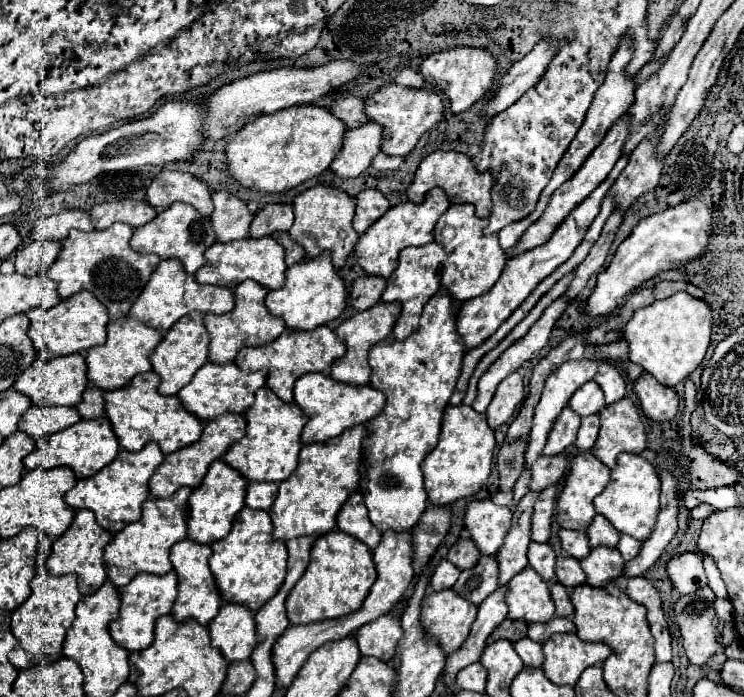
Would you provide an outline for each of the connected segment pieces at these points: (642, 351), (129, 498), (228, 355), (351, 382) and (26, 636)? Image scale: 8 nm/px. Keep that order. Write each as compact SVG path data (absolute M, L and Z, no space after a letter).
M676 292L666 300L656 300L654 304L636 310L634 316L628 320L628 324L624 326L624 334L622 334L622 338L628 342L630 362L642 366L664 386L676 386L696 370L696 366L702 362L710 346L710 336L712 336L712 310L704 300L692 298L688 292Z
M148 442L140 452L126 452L120 450L112 464L102 468L98 474L90 478L82 478L76 482L72 490L66 492L64 500L68 506L76 510L92 510L96 516L96 522L110 534L118 534L126 524L136 522L140 518L142 502L148 500L148 480L154 474L154 470L162 464L164 454L160 452L160 446L156 442Z
M246 280L234 288L234 310L222 316L216 314L206 314L204 316L204 328L210 334L210 344L208 344L208 360L214 364L226 364L236 358L236 354L246 348L246 346L262 346L272 340L276 340L284 330L284 322L278 316L272 316L266 306L264 306L264 294L268 290L254 284L252 280Z
M378 302L376 306L372 306L366 312L358 312L352 318L348 318L346 322L340 324L340 328L336 330L338 338L346 344L346 354L342 358L338 358L338 362L334 362L332 370L330 370L330 378L334 378L336 382L348 384L348 386L364 386L370 380L370 366L368 366L368 352L374 344L378 344L380 340L388 338L392 332L392 326L396 322L400 314L400 302Z
M38 574L32 580L30 588L32 592L26 598L26 602L14 610L12 634L16 638L16 648L10 654L10 662L14 662L18 670L30 668L34 664L52 664L58 658L62 658L62 642L66 638L66 630L74 622L74 608L82 598L72 574Z

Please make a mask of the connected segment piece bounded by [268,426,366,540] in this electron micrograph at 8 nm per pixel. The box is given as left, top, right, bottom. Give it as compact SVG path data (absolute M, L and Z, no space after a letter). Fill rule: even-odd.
M356 426L354 430L342 432L338 438L302 446L298 456L298 466L286 478L278 494L274 498L272 508L268 510L272 520L272 536L276 540L292 540L300 536L326 534L336 528L336 514L350 496L358 488L358 466L362 460L360 442L366 436L364 426Z

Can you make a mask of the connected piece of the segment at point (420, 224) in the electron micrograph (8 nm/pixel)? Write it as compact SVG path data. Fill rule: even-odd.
M434 188L426 194L426 200L420 202L420 204L404 202L404 204L398 204L398 206L390 208L382 218L378 218L378 222L374 222L370 226L370 230L366 230L360 236L360 240L354 248L356 262L364 268L366 274L388 278L396 270L400 250L408 248L408 246L424 246L424 244L434 240L434 234L432 234L434 224L446 212L448 206L450 206L450 202L448 202L444 190Z

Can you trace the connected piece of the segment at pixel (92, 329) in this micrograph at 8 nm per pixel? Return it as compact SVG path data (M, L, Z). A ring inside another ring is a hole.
M86 290L60 300L54 308L34 308L28 312L30 326L28 334L34 342L34 347L38 353L46 350L52 357L66 356L74 352L84 352L92 346L104 344L106 342L106 324L108 324L108 314L106 308L94 298L94 294L86 294Z

